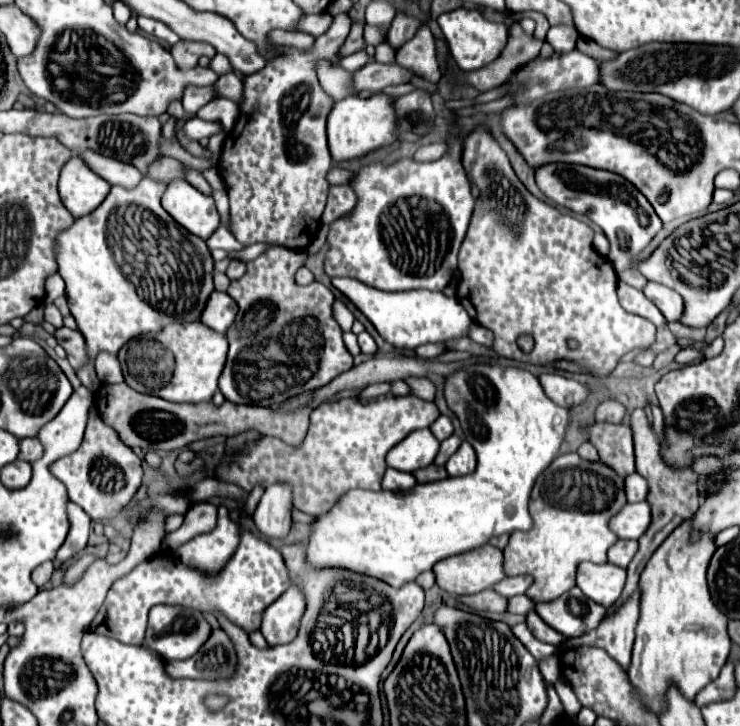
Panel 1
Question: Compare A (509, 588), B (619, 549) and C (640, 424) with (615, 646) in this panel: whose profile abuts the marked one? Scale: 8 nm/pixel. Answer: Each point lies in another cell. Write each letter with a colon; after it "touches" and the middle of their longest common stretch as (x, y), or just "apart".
A: apart
B: apart
C: touches (629, 597)

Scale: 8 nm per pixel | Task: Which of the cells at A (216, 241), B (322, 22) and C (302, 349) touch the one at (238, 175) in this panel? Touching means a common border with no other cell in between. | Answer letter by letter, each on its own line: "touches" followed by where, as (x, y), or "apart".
A: touches (234, 237)
B: touches (327, 28)
C: touches (287, 248)

